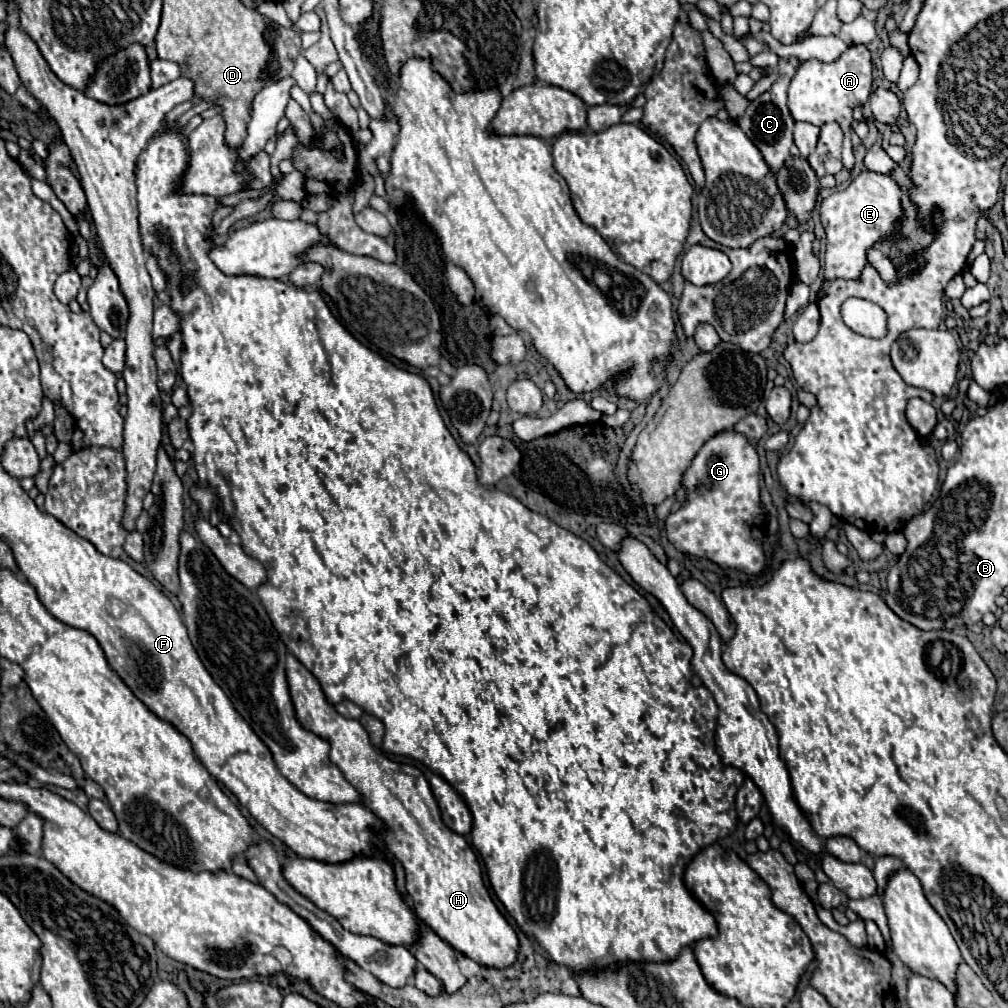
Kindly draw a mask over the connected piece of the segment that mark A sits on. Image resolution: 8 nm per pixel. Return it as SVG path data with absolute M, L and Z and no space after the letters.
M851 46L837 62L823 64L819 60L807 60L803 62L788 88L788 108L791 116L801 122L809 122L813 126L823 126L827 122L837 122L843 132L845 132L845 142L843 142L843 168L853 170L855 160L853 160L853 148L849 140L849 130L851 130L851 110L855 104L865 104L871 96L871 54L865 46Z

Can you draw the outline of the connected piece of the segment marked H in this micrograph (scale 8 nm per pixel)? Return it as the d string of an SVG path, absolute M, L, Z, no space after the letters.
M287 656L287 684L289 684L289 694L291 694L291 702L295 708L295 716L299 720L299 724L317 734L319 738L327 740L331 744L331 762L339 766L339 770L343 772L343 776L359 790L363 804L377 814L385 826L389 828L379 840L385 842L385 846L389 848L389 852L399 858L399 862L405 868L405 878L407 878L407 894L413 900L413 910L415 914L441 938L445 940L453 950L465 954L467 958L475 960L481 966L487 968L509 968L509 964L513 964L513 960L517 960L517 934L513 930L513 926L507 922L507 918L495 908L485 882L483 882L483 874L481 874L481 866L479 860L475 856L475 852L471 850L471 846L465 842L465 838L457 832L453 832L451 828L447 828L441 820L441 812L439 806L433 798L433 792L429 788L429 782L425 780L423 772L415 766L405 766L405 764L397 764L393 760L389 760L385 754L381 754L379 750L373 748L373 744L369 742L369 734L365 732L365 728L361 726L359 720L353 718L343 718L325 698L319 680L295 658L295 656Z

